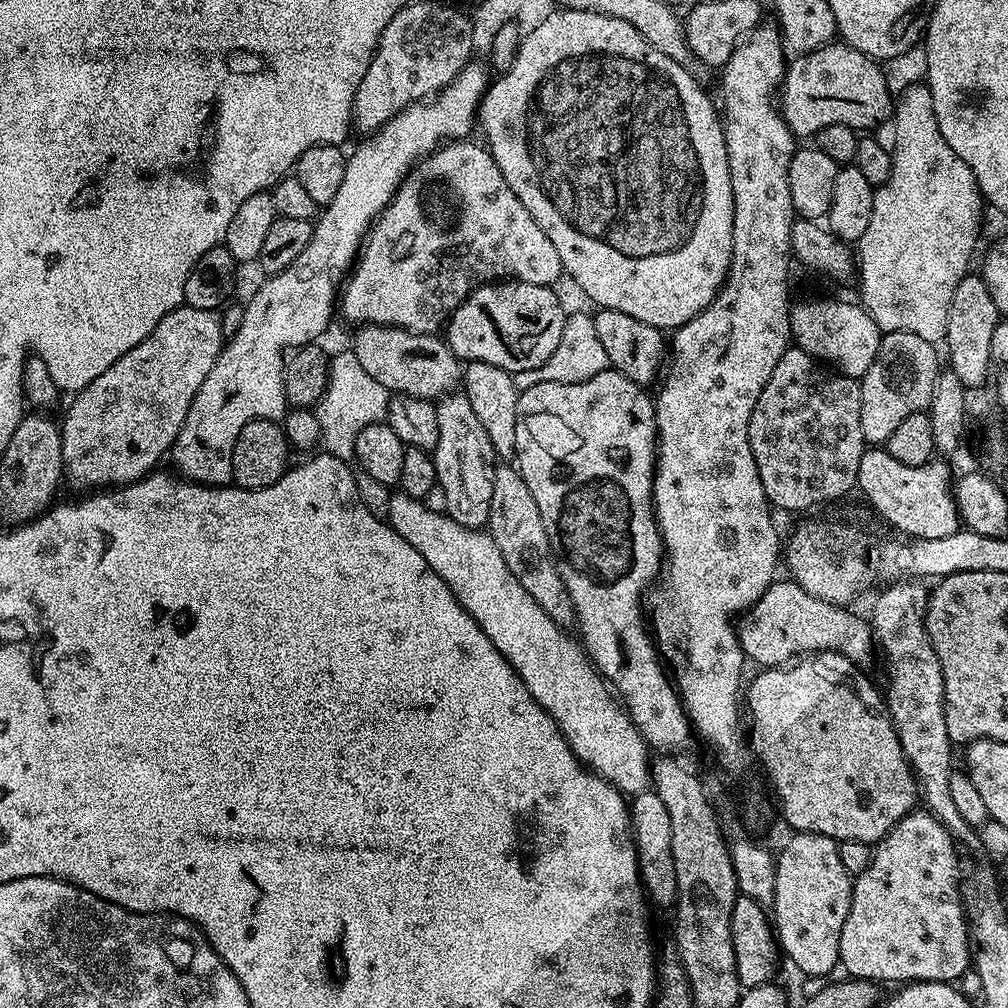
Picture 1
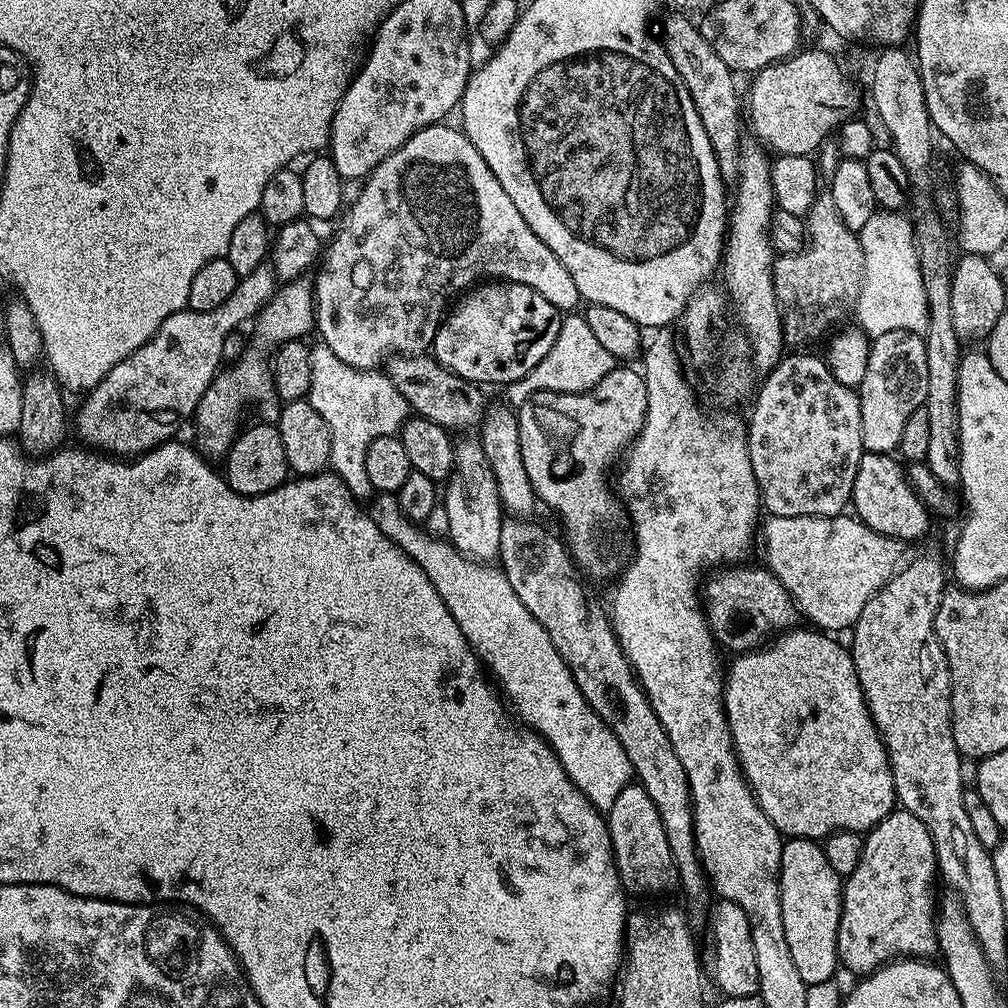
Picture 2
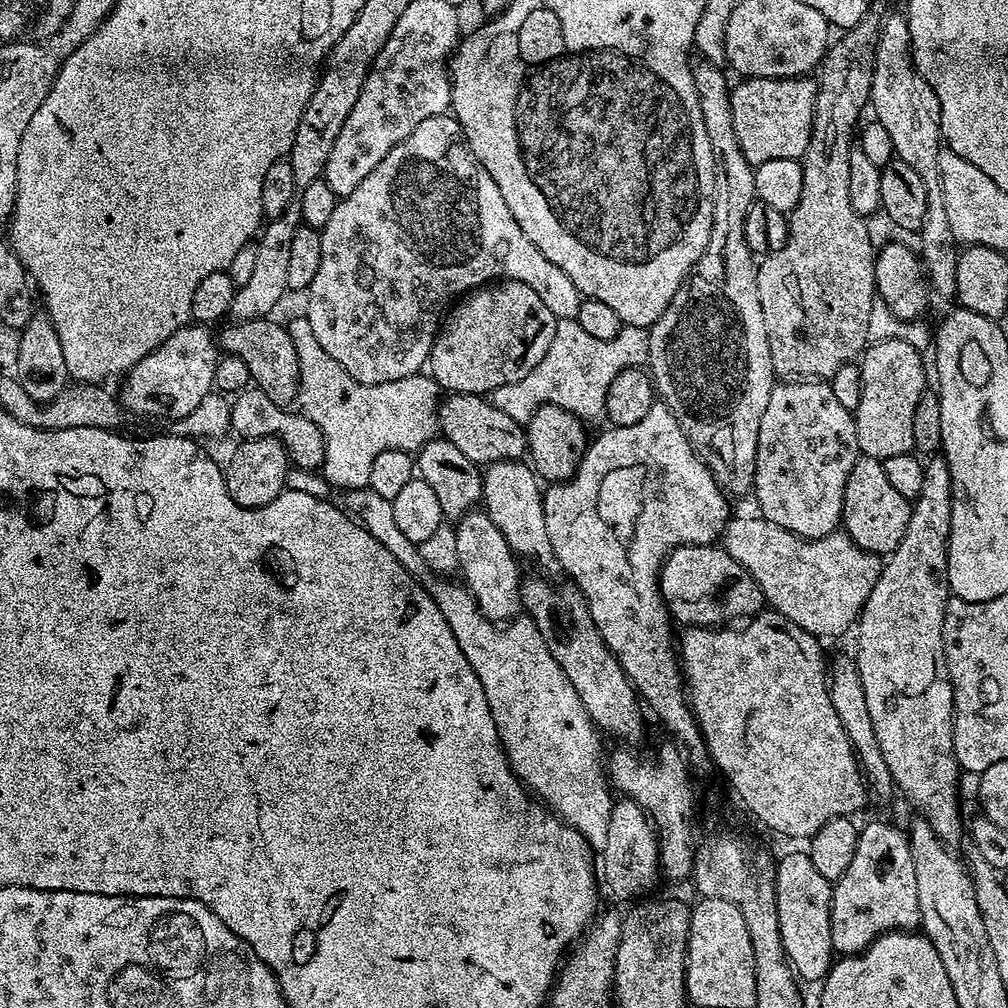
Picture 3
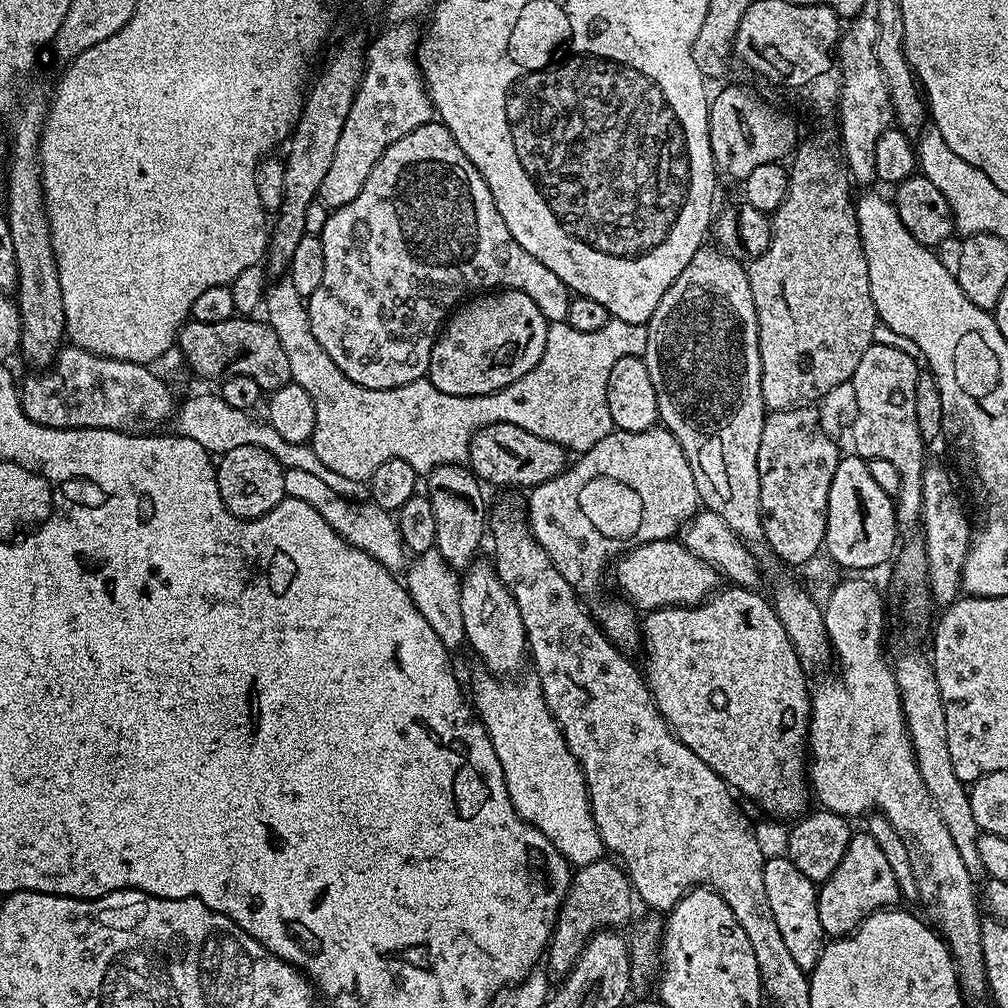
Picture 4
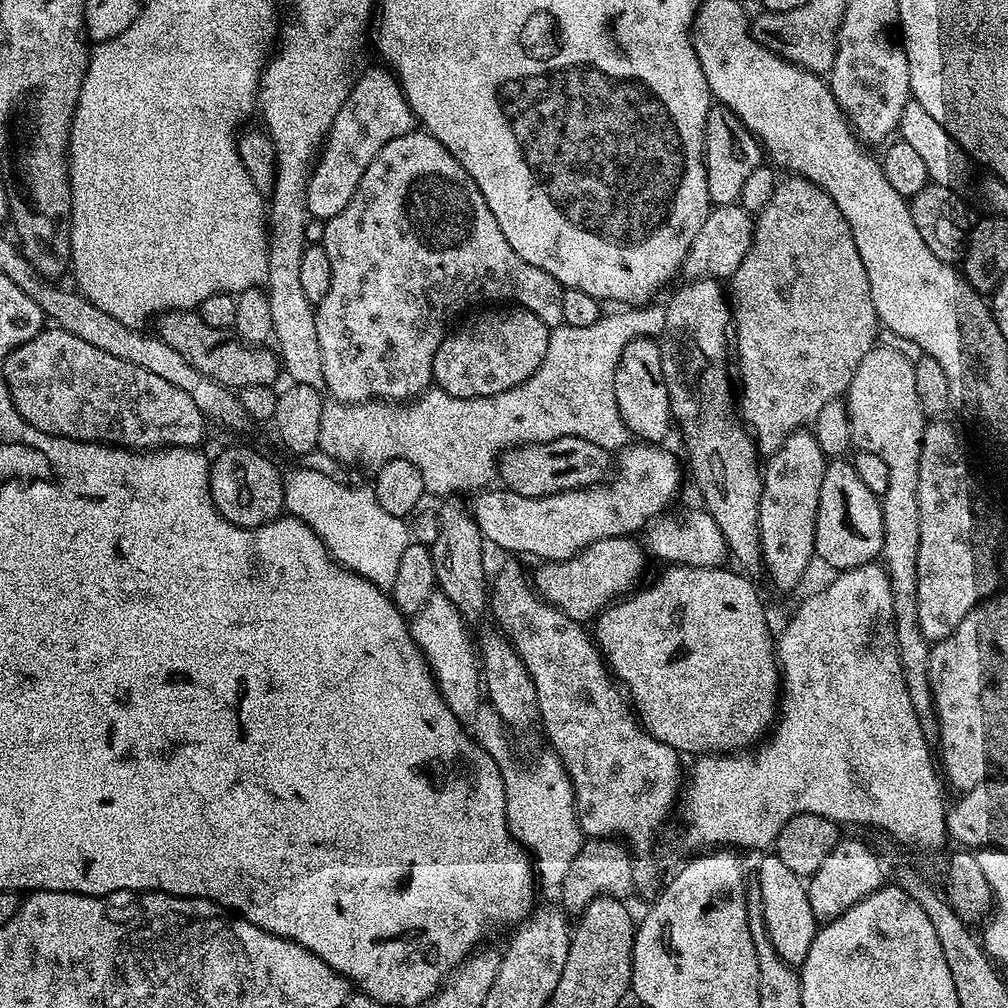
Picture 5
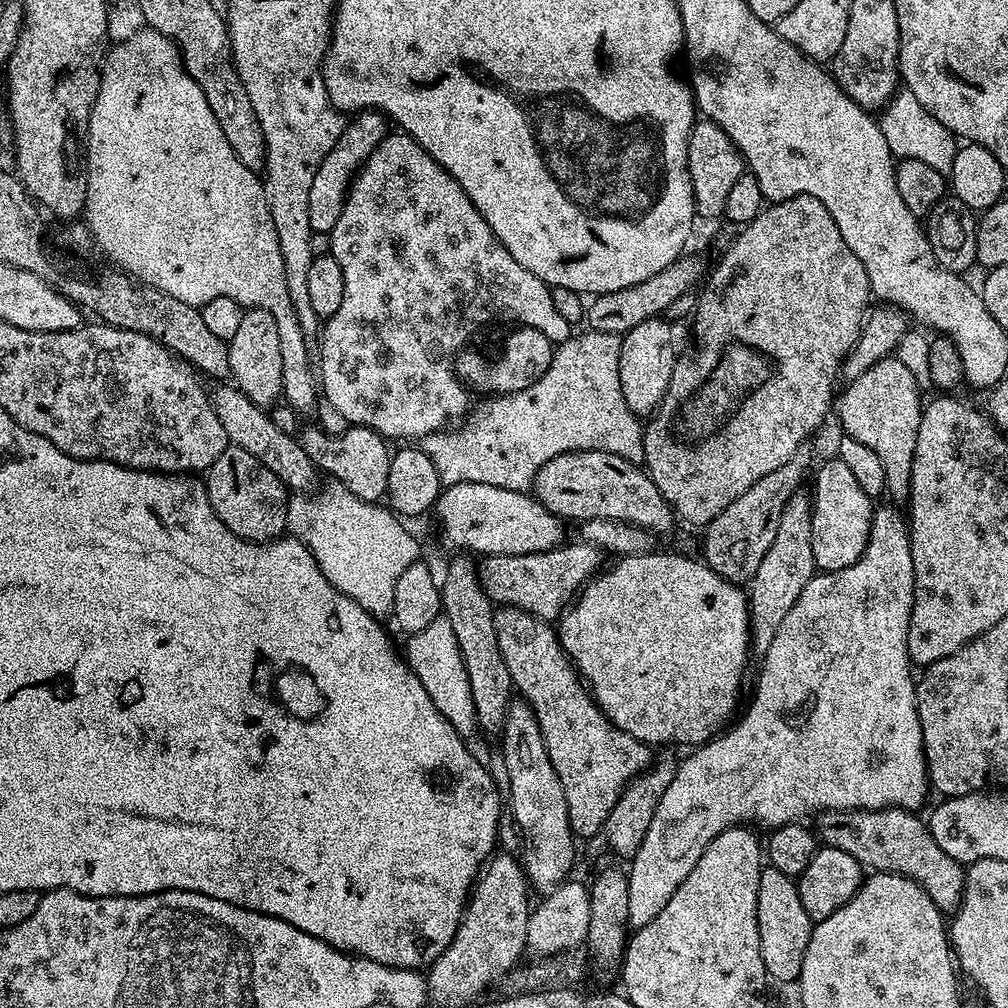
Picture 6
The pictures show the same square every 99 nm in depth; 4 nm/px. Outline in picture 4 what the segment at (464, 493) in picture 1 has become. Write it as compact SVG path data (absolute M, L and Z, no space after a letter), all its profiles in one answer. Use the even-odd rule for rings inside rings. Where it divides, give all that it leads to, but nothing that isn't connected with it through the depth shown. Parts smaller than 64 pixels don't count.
M477 559L468 565L463 573L460 582L460 593L462 594L462 626L464 627L464 639L467 647L476 651L476 656L480 659L479 663L487 668L494 676L508 678L511 672L519 670L526 664L526 653L528 650L528 639L526 630L522 626L522 614L518 614L518 602L506 590L502 578L498 578L495 567L487 559Z

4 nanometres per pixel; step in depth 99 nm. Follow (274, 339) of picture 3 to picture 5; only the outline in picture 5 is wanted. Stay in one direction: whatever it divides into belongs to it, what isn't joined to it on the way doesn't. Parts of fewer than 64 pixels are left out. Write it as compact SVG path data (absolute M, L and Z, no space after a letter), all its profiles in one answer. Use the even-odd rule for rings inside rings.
M179 308L173 312L165 312L155 324L155 335L166 342L166 346L174 346L174 350L178 350L178 354L182 354L182 358L186 358L186 362L194 366L194 370L214 378L214 382L222 386L239 390L259 384L275 385L276 375L281 375L282 364L275 351L267 352L267 347L245 344L236 338L224 340L225 333L221 329L206 326L199 311Z

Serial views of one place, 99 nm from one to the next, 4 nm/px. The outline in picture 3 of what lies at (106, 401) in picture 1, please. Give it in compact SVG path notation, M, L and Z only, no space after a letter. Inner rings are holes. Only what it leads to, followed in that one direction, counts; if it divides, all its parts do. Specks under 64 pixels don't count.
M294 202L284 215L268 220L262 231L255 237L256 261L254 274L250 274L250 282L239 285L234 294L234 302L230 313L233 321L262 320L273 315L272 311L280 304L280 299L290 292L286 277L290 263L290 242L294 239L297 228L301 227L299 203ZM189 322L170 334L162 346L146 354L146 358L123 377L124 385L118 391L120 404L129 413L141 412L168 422L186 418L214 388L218 344L212 331L211 327L199 322Z

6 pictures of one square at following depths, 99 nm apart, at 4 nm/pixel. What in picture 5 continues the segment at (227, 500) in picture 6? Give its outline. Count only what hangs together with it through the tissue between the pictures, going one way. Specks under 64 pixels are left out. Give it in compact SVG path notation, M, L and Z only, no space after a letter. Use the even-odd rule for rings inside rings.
M228 448L211 461L208 477L214 506L230 522L257 528L284 512L284 476L266 457L252 448Z

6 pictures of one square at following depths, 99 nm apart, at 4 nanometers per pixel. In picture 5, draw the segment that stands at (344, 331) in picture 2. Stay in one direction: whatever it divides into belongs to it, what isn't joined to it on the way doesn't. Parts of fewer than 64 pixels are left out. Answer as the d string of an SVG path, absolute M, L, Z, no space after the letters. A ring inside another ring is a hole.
M413 130L402 134L402 138L394 138L394 142L386 142L386 146L378 150L378 158L374 158L366 174L362 174L362 182L358 182L358 190L354 190L354 198L346 202L346 210L342 210L342 214L334 214L334 218L330 218L324 228L322 247L330 257L330 290L326 290L326 298L322 298L322 302L315 305L316 329L322 358L324 388L333 401L342 404L360 404L364 400L407 402L420 393L427 392L433 383L434 354L449 331L453 323L451 320L471 304L480 304L483 300L511 302L513 305L538 314L538 318L542 318L542 322L549 326L559 326L564 323L562 318L564 288L550 274L546 274L546 270L538 266L530 266L530 262L514 254L510 242L506 242L506 234L502 234L502 226L498 226L498 218L490 214L490 206L486 206L486 198L482 198L482 190L478 190L474 178L466 174L466 170L456 161L454 154L446 150L446 146L442 146L442 142L438 142L438 138L434 138L429 132Z

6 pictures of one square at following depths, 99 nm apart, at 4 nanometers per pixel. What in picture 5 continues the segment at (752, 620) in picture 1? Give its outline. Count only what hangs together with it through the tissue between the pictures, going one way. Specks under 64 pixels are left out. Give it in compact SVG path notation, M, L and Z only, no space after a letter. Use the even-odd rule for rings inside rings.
M611 536L590 542L590 546L569 560L537 563L536 573L533 571L530 579L541 600L562 610L566 618L574 618L579 624L587 625L595 621L609 604L637 591L638 585L645 579L647 559L646 549L639 539Z

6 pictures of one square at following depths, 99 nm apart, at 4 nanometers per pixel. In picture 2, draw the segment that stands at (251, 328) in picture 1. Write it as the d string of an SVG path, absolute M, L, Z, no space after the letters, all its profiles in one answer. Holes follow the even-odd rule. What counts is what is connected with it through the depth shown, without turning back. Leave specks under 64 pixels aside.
M311 279L290 280L277 287L267 306L261 308L260 313L254 318L256 329L252 334L250 332L250 343L245 352L237 361L217 371L206 394L202 394L198 402L194 417L194 425L196 424L194 444L205 457L227 457L232 449L232 443L236 441L241 431L240 419L251 404L264 415L261 417L265 421L272 422L277 419L278 397L276 384L272 380L270 357L281 344L307 337L307 332L313 331L315 322L314 284Z

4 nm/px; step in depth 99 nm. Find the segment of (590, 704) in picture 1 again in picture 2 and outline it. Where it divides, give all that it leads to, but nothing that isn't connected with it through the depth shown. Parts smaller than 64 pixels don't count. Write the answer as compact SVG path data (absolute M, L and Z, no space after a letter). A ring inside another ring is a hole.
M381 492L371 504L370 515L374 526L378 526L378 530L382 530L382 534L386 534L386 538L397 544L411 560L418 562L426 578L434 582L438 598L446 602L446 610L450 610L454 622L458 622L462 634L466 634L466 642L470 642L470 646L480 657L480 663L494 677L499 691L506 697L519 723L538 733L552 747L558 762L564 767L576 789L600 809L601 813L609 813L618 794L633 783L634 773L630 758L614 730L586 702L586 698L582 698L582 690L578 690L578 682L574 682L562 654L558 654L554 642L550 642L550 634L546 634L542 622L538 622L538 618L534 618L534 614L530 614L526 606L522 606L522 598L514 594L514 586L510 586L504 569L492 562L472 560L458 552L447 539L432 535L402 512L393 493Z

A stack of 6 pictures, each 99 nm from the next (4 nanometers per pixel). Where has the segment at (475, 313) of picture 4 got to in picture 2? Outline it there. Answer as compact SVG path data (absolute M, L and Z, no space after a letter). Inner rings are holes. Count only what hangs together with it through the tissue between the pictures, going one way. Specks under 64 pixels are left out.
M484 283L465 291L451 305L450 311L440 321L440 329L432 339L430 352L446 370L458 374L458 378L481 386L489 386L488 384L507 386L515 380L521 380L527 372L534 370L534 366L538 366L538 362L542 362L542 358L546 358L550 346L554 346L554 338L558 338L562 313L550 302L546 302L546 298L538 294L538 290L525 284Z

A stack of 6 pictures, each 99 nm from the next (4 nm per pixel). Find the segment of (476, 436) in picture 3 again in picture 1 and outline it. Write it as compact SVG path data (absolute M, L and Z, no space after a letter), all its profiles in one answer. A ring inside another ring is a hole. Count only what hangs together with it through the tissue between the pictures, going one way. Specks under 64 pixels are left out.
M366 324L355 329L356 337L350 350L358 358L362 370L382 382L389 393L405 392L414 398L439 401L457 391L462 380L462 364L448 349L439 335L426 332L408 332L404 328L394 328L386 324Z

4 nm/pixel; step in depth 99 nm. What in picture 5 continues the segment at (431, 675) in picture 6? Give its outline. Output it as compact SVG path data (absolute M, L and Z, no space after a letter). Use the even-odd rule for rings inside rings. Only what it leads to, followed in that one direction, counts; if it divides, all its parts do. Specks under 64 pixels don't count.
M436 590L424 608L415 614L410 627L412 637L430 666L446 706L460 721L471 722L482 703L482 665L478 659L477 645L468 637L469 625L464 615L457 610L454 602L450 602L450 598Z

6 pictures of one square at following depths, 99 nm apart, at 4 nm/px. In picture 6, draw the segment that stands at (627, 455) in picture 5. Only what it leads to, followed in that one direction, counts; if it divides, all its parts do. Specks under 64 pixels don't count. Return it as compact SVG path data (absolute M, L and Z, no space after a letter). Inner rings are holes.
M447 485L436 499L434 516L440 519L440 532L446 543L453 544L456 550L480 552L481 557L545 552L560 547L565 539L560 517L546 510L535 495L498 486Z

